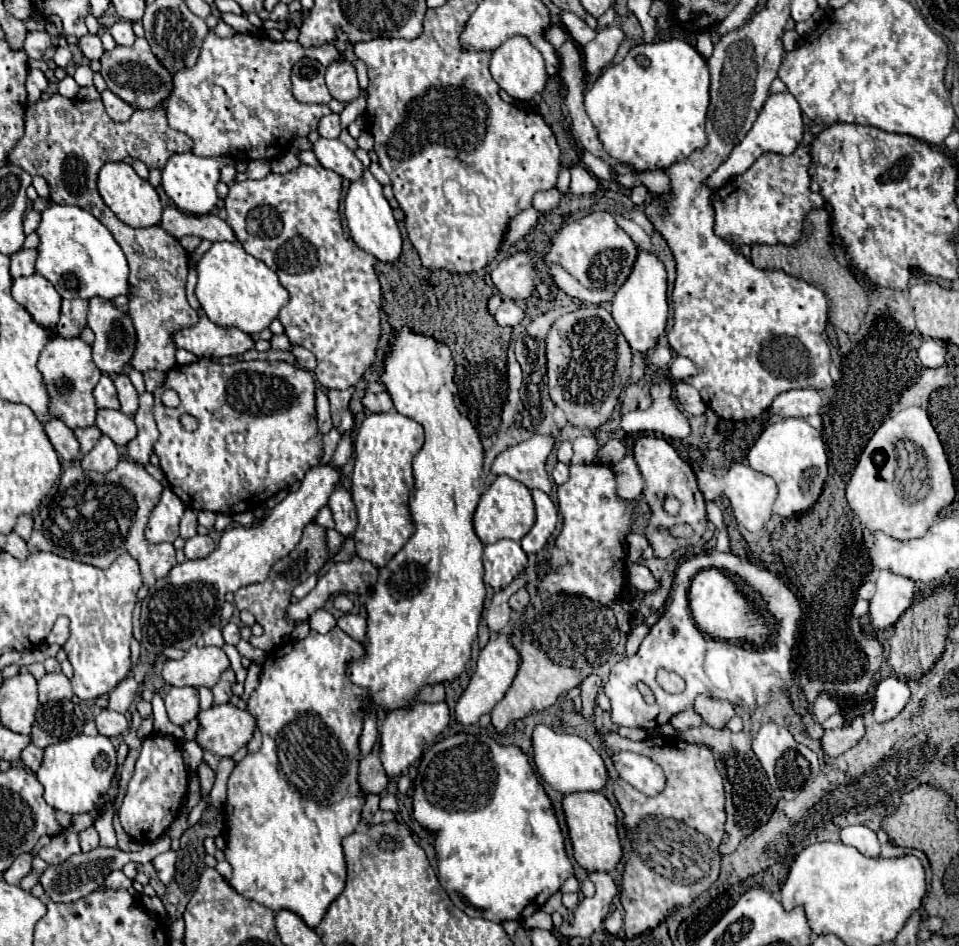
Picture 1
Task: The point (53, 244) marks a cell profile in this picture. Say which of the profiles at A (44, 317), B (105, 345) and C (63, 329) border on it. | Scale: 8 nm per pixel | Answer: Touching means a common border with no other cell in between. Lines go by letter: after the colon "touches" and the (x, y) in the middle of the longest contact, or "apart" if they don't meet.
A: touches (50, 283)
B: touches (100, 297)
C: touches (74, 298)

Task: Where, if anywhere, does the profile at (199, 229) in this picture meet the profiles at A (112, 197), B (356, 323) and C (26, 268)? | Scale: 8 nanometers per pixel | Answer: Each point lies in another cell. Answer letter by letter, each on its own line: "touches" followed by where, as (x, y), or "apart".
A: touches (161, 215)
B: touches (231, 230)
C: apart

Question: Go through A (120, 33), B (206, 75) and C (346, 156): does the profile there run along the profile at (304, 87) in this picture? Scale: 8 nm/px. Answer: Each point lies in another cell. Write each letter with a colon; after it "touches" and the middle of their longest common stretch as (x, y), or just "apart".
A: apart
B: touches (290, 81)
C: apart

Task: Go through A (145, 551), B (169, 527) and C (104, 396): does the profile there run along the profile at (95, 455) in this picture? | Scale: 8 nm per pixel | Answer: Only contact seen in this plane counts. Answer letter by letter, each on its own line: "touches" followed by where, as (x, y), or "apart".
A: touches (98, 470)
B: apart
C: apart

